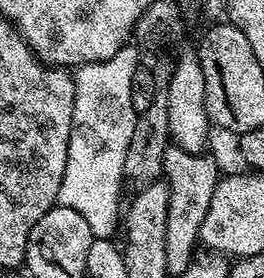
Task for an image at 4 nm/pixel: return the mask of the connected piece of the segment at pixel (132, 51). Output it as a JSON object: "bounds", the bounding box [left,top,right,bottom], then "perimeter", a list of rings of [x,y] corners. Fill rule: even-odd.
{"bounds":[57,43,140,238],"perimeter":[[[127,43],[112,55],[112,59],[98,61],[95,65],[79,65],[72,73],[76,91],[72,111],[74,126],[57,204],[84,215],[95,238],[113,238],[114,232],[120,229],[118,196],[124,186],[125,156],[140,116],[132,103],[132,77],[140,66],[138,52],[137,44]]]}

